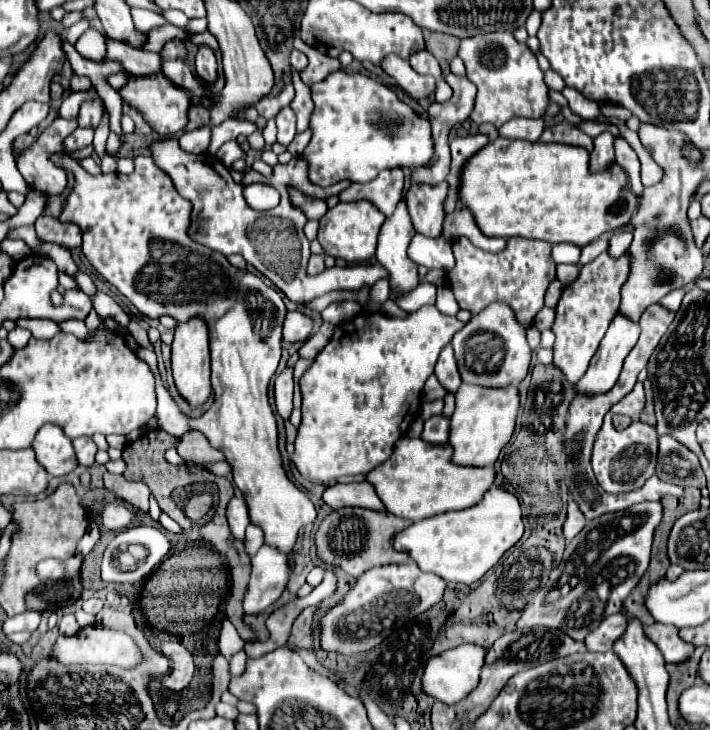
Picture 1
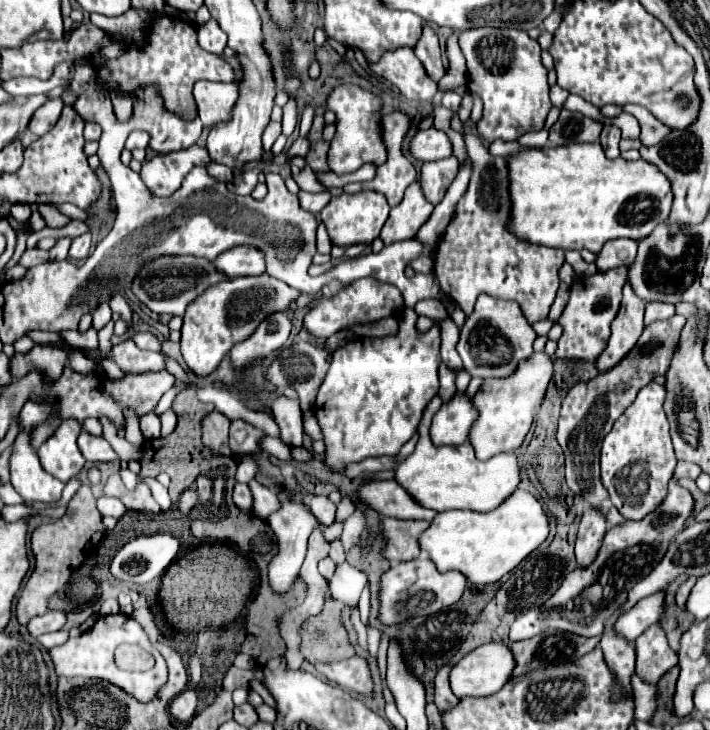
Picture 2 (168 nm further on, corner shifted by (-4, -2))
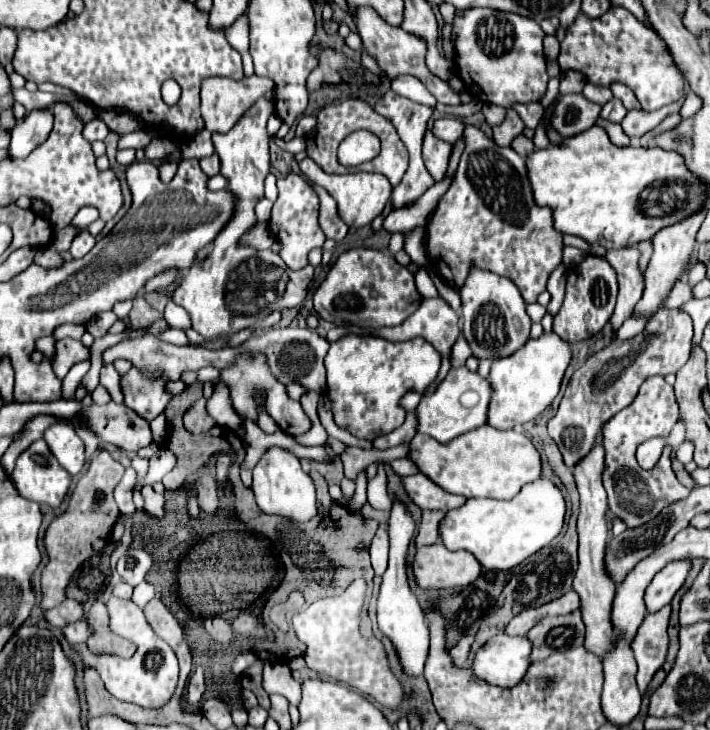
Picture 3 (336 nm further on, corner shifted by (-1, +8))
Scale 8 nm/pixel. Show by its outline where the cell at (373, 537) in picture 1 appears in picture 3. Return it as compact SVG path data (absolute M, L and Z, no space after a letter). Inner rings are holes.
M426 510L422 514L422 522L420 522L420 530L416 536L416 546L426 546L426 544L436 544L440 540L440 522L444 518L444 512L434 512L434 510Z

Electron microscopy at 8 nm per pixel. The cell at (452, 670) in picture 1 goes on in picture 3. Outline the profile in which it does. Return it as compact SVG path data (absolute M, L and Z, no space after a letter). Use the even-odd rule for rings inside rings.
M498 634L476 652L472 670L494 686L512 688L522 680L532 662L530 648L532 644L526 636Z

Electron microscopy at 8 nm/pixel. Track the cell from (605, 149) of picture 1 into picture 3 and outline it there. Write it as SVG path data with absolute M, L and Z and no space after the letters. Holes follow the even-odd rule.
M612 98L604 108L602 108L602 118L606 120L612 120L612 122L620 122L624 116L626 116L626 108L624 104L618 100L618 98Z

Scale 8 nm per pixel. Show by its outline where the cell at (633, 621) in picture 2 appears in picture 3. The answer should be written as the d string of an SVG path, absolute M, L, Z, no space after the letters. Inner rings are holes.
M674 560L670 564L666 564L656 574L656 578L648 586L646 598L644 598L648 612L656 612L662 606L670 604L670 600L674 598L674 594L686 582L686 576L688 576L690 568L692 568L692 560Z

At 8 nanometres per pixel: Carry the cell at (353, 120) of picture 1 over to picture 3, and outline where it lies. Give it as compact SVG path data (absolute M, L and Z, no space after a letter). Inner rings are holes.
M444 116L444 118L438 118L438 120L436 120L436 124L434 124L434 134L436 134L438 138L454 144L454 142L462 136L464 128L466 128L464 120L454 118L454 116Z

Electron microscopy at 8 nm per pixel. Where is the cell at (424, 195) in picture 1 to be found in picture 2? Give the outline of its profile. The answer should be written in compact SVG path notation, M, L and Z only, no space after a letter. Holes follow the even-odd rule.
M455 156L423 164L419 182L421 182L421 190L425 194L425 200L429 200L429 204L437 206L443 200L447 188L451 186L453 178L457 176L457 168L459 168L459 160Z

